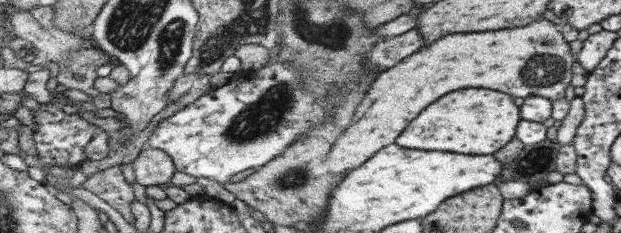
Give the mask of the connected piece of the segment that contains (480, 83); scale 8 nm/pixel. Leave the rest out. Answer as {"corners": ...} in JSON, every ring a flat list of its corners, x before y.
{"corners":[[540,17,529,27,509,31,447,35,431,47,421,49,417,55,411,55,397,67,381,73,369,87,361,107,357,107,353,127,341,135,325,159,315,159,311,169,319,177,327,173,339,175,361,167,383,147,395,143,423,109,451,91,485,87,523,100,531,96,545,97,552,102,565,99,573,77,573,63,575,57,561,33,561,26]]}

